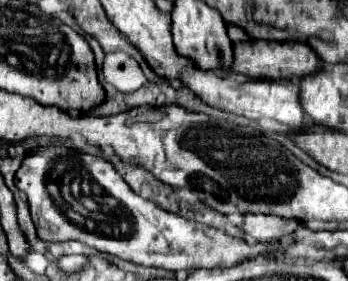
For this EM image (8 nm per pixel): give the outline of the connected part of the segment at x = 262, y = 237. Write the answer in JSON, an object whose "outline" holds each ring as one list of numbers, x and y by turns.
{"outline":[[244,214,242,232,258,242,270,242,278,240,284,234,290,234,300,224,292,218,280,218,280,216,268,216,268,214]]}

